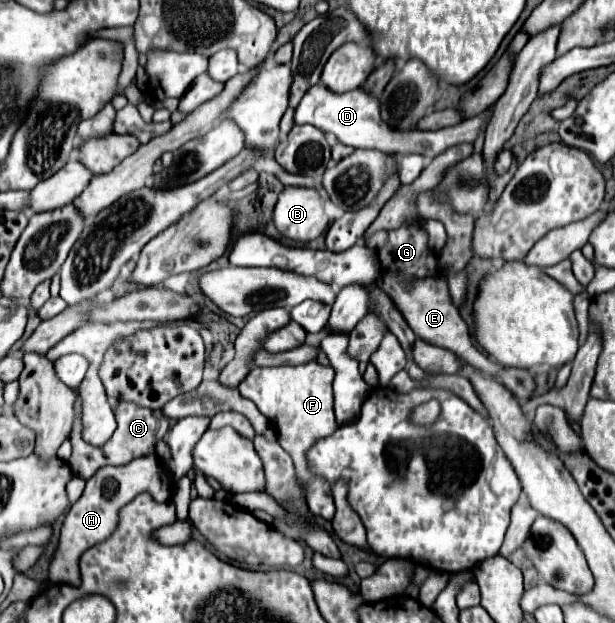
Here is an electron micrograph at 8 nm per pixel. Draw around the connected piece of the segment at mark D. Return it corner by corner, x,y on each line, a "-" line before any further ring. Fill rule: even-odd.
316,84
306,90
306,94
302,96
302,100
296,108
296,114
294,114
296,124
312,124
324,132
332,132
342,144
352,146
352,148
376,148
386,154
408,154
410,152
410,154
422,154
426,158
436,158
444,150
464,144
464,142
474,144
478,140
480,132
486,130
490,118
492,118
492,108
484,110
478,116
464,120
460,126
440,128
434,132
414,130
412,134
396,134
396,130
388,130
388,124
384,124
381,119
378,98
370,96
362,88
350,90
348,94
332,94
332,92
324,90
322,84

